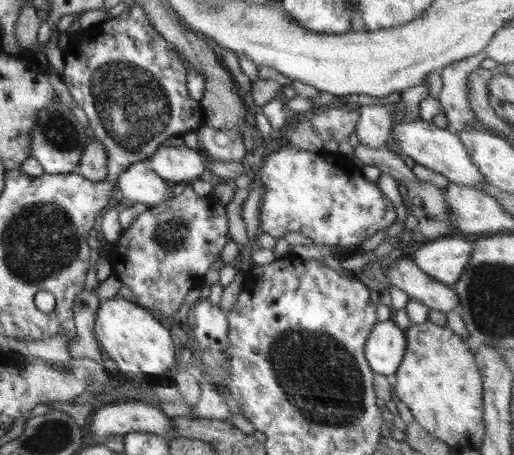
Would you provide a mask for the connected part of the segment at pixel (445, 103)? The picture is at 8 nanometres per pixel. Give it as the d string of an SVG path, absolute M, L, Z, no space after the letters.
M482 50L476 55L467 57L457 61L456 63L447 65L442 69L442 89L438 92L440 93L437 98L438 101L442 104L442 113L448 118L448 129L451 127L456 129L456 134L458 135L466 124L472 123L475 116L469 107L469 98L468 98L468 75L480 67L482 60L486 59L486 50Z

